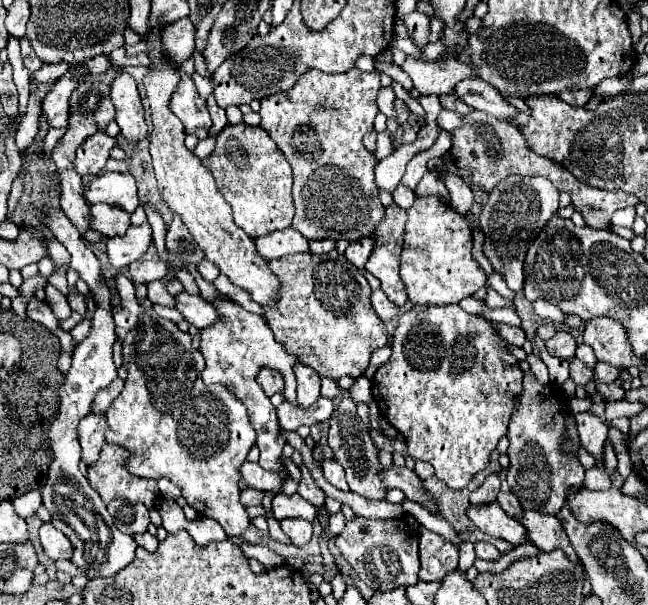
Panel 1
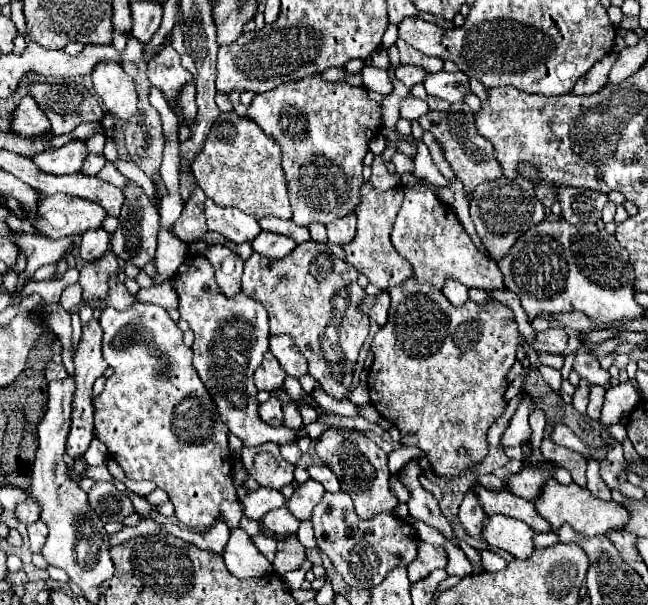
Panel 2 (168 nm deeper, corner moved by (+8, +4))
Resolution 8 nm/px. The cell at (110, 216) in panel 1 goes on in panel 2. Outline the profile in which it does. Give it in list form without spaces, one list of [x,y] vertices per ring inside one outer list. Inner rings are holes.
[[[66,194],[42,196],[38,202],[38,220],[32,222],[42,234],[52,240],[64,236],[84,234],[86,230],[102,228],[102,222],[108,214],[84,198],[74,198]]]

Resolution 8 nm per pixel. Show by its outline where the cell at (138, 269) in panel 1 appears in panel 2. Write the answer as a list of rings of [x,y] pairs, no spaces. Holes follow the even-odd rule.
[[[128,182],[128,188],[124,190],[126,196],[126,210],[120,214],[120,226],[112,236],[110,242],[110,250],[124,262],[134,264],[136,268],[144,268],[146,264],[154,262],[154,254],[156,254],[156,234],[158,234],[158,210],[150,204],[148,196],[134,184]]]

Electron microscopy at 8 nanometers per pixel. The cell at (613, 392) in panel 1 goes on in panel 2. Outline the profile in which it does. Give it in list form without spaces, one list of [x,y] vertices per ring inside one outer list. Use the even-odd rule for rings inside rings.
[[[582,346],[576,352],[576,360],[574,360],[574,370],[580,374],[580,378],[588,380],[590,384],[598,384],[602,388],[608,388],[610,384],[610,374],[608,370],[604,370],[598,360],[588,352],[586,346]]]

